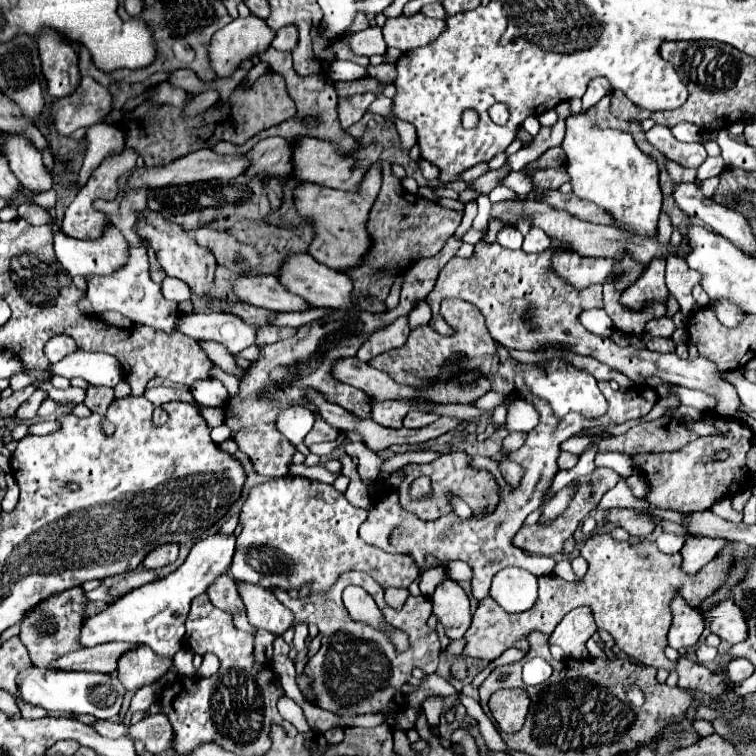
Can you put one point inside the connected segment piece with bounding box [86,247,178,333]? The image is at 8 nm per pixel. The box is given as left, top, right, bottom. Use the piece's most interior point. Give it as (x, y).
(130, 291)

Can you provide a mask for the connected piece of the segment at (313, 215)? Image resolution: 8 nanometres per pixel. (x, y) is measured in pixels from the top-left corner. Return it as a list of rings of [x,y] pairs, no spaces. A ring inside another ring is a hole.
[[[376,163],[370,167],[368,175],[364,177],[358,193],[338,191],[314,183],[302,183],[294,191],[298,213],[316,227],[316,239],[312,241],[312,249],[310,249],[310,255],[316,261],[338,271],[348,271],[364,261],[364,257],[372,247],[372,237],[366,229],[368,213],[378,197],[380,183],[382,183],[382,163]]]

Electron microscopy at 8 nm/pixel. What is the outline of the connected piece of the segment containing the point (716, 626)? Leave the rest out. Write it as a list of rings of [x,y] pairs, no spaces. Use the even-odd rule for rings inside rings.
[[[724,601],[716,605],[714,621],[710,623],[710,629],[720,639],[726,639],[732,645],[742,643],[748,637],[748,625],[746,625],[744,613],[734,601]]]

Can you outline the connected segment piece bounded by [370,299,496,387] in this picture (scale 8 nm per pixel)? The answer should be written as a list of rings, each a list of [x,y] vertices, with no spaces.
[[[444,299],[442,303],[442,315],[450,327],[456,329],[452,337],[442,337],[436,331],[432,331],[430,325],[422,325],[412,329],[408,343],[400,349],[390,349],[370,361],[372,367],[388,373],[396,383],[408,383],[412,387],[428,387],[436,379],[452,379],[452,375],[458,375],[460,371],[476,369],[480,367],[488,357],[496,351],[496,341],[490,337],[484,315],[478,307],[474,307],[468,301],[462,299]]]

